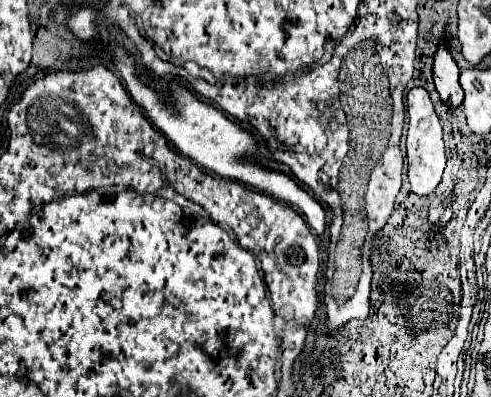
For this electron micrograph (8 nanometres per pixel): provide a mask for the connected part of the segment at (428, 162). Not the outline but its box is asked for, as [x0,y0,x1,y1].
[406,87,446,195]

